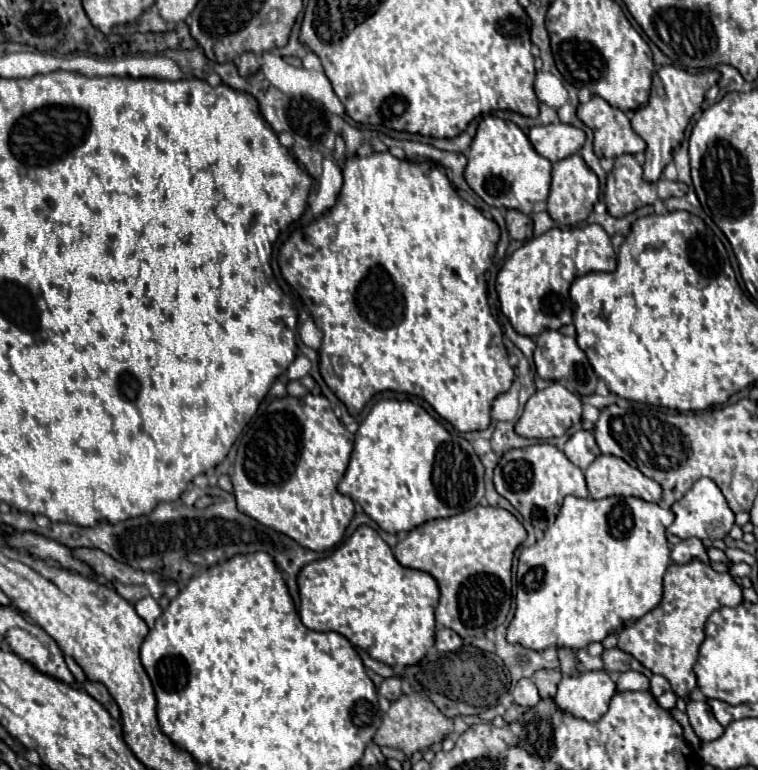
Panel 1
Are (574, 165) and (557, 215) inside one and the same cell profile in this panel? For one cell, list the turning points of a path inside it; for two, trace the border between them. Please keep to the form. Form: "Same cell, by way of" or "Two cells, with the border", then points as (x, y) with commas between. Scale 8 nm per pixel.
Same cell, by way of (559, 178), (554, 188), (552, 199)

